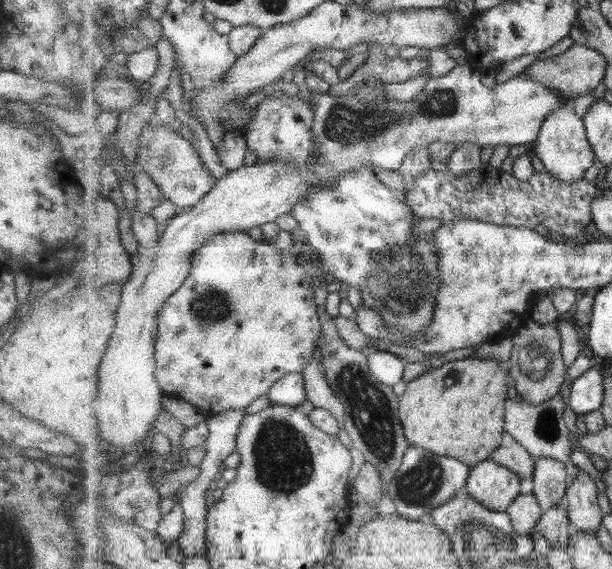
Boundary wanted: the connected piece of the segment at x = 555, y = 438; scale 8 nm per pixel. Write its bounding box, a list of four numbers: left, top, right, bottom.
[505,393,579,483]

